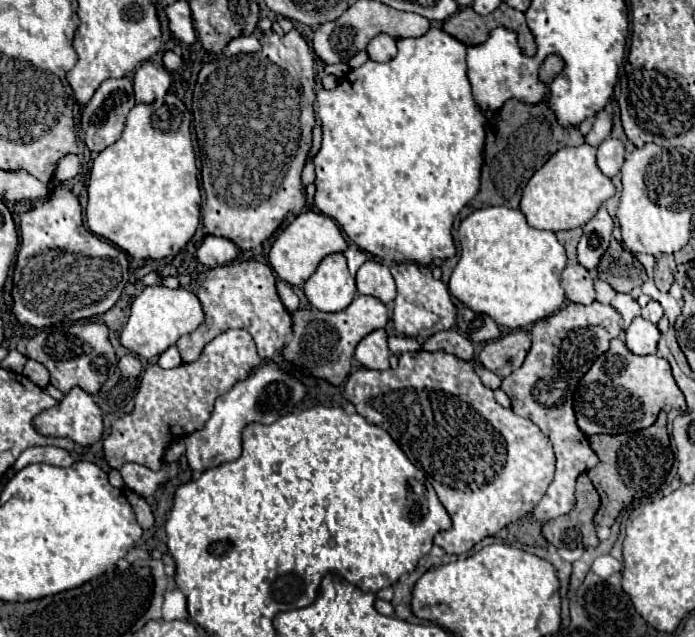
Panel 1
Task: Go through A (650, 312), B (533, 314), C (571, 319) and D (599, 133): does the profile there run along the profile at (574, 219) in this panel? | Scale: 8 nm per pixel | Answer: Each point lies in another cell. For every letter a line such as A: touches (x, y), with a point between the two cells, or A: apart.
A: apart
B: touches (531, 225)
C: apart
D: touches (590, 145)

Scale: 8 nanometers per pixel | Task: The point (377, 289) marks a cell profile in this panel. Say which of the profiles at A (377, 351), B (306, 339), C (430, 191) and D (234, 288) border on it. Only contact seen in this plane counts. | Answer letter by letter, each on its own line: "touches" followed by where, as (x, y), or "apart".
A: apart
B: touches (374, 297)
C: touches (382, 262)
D: apart

